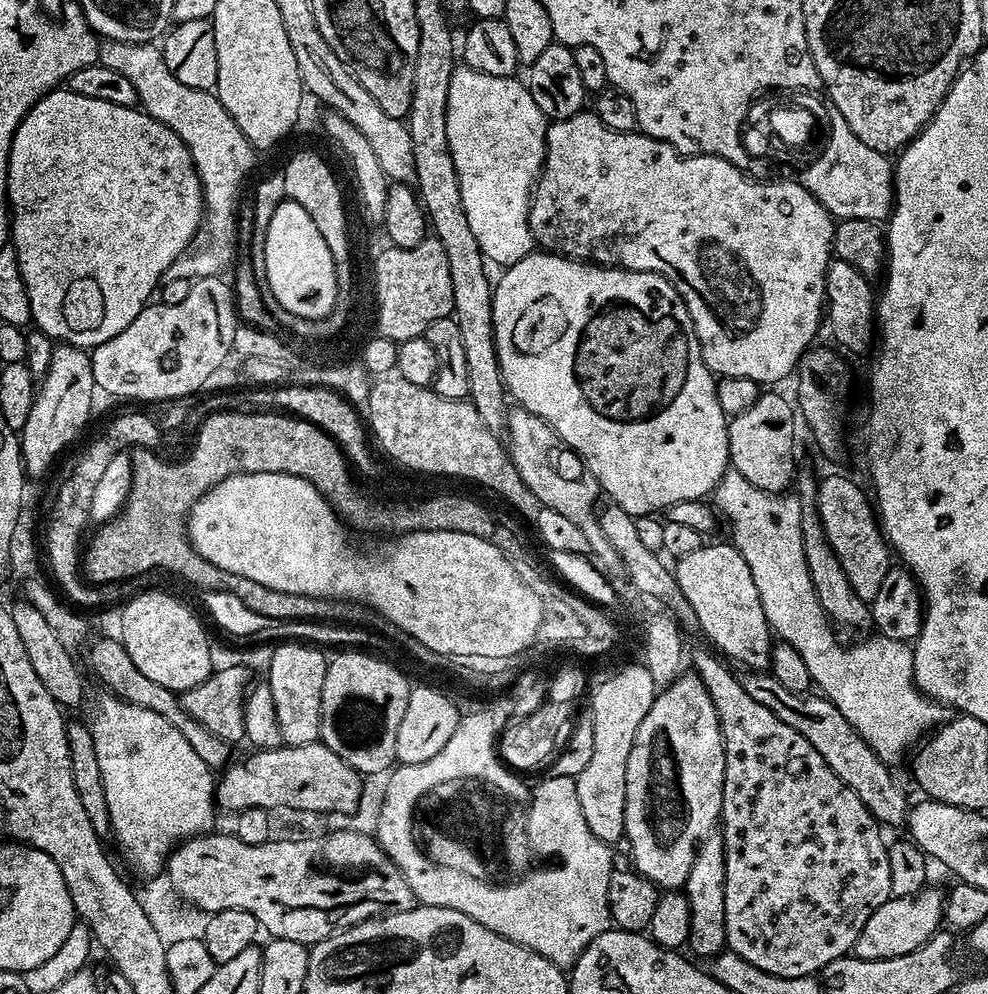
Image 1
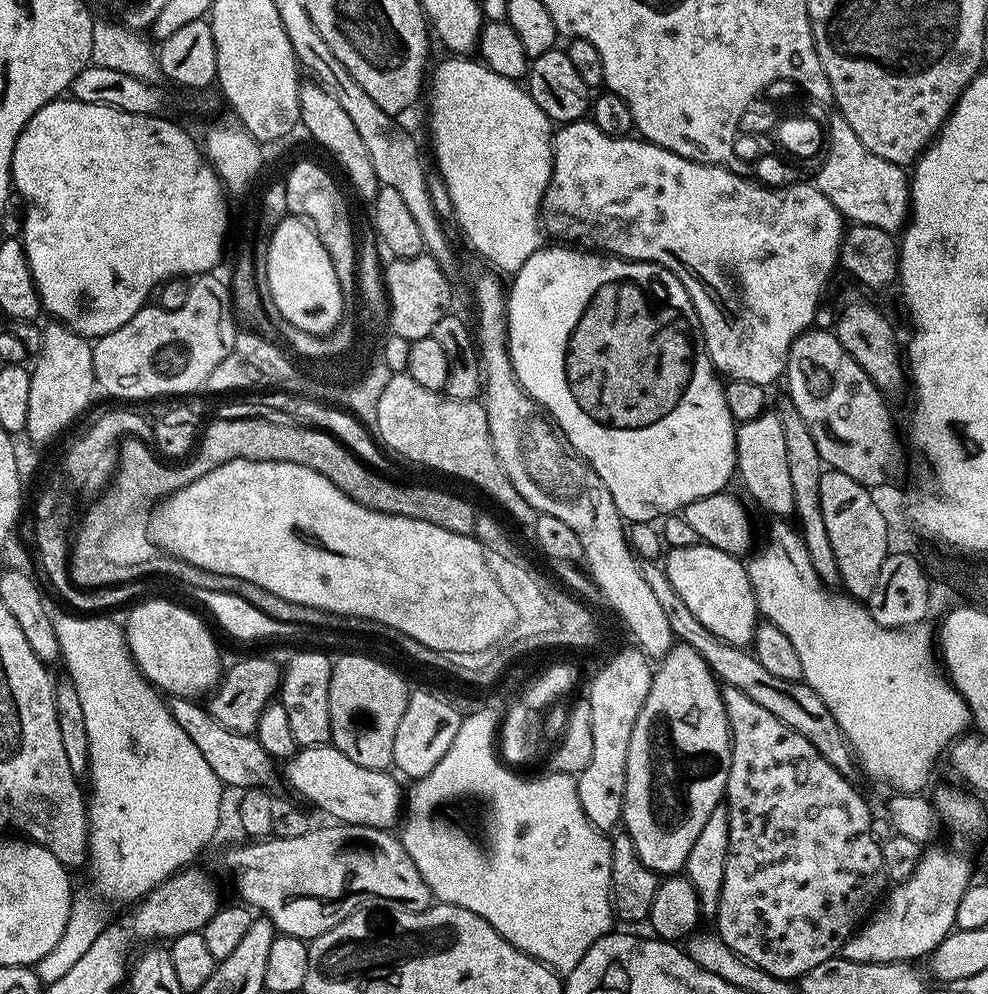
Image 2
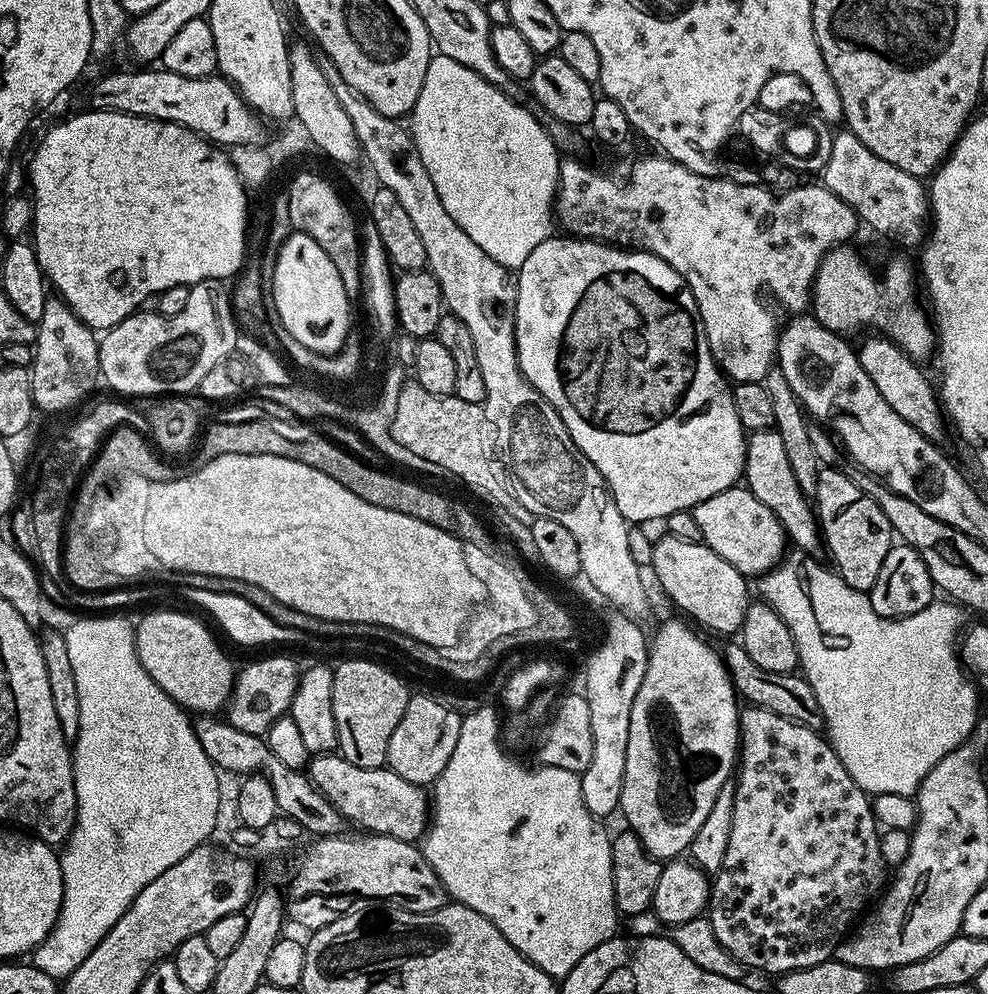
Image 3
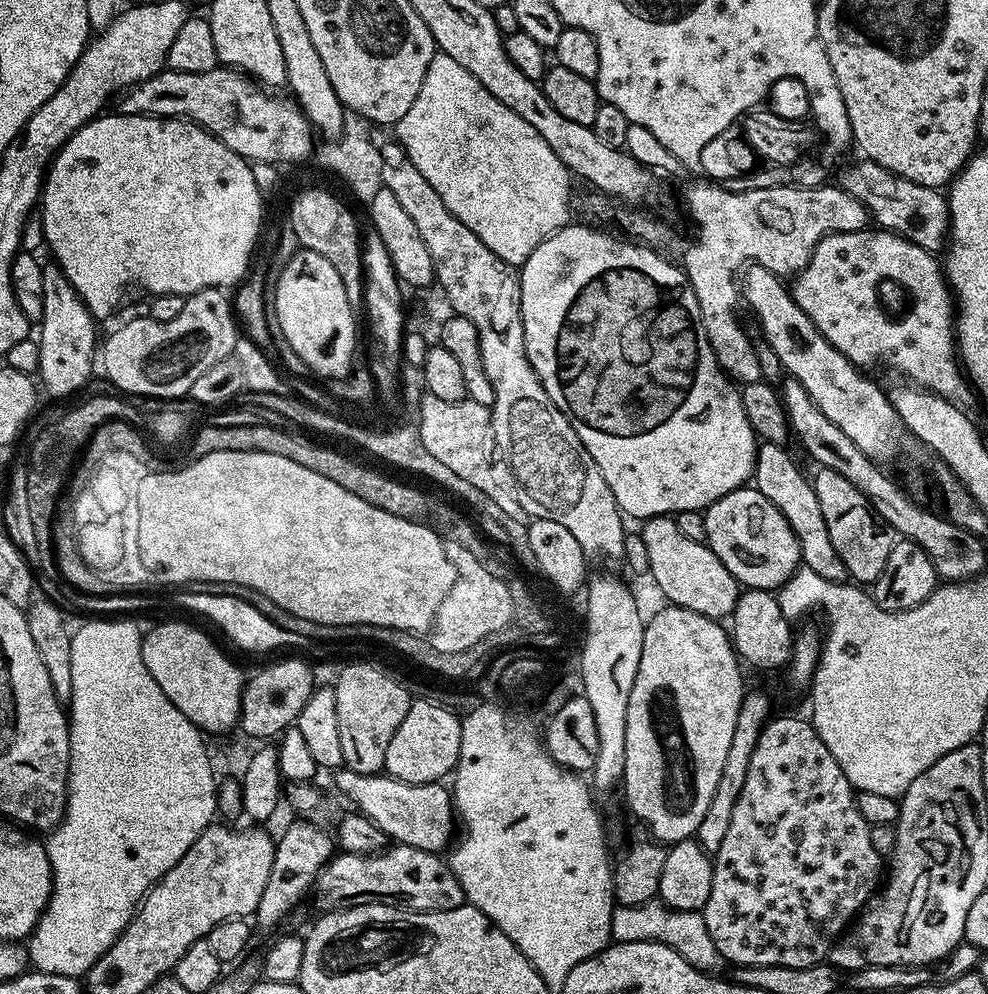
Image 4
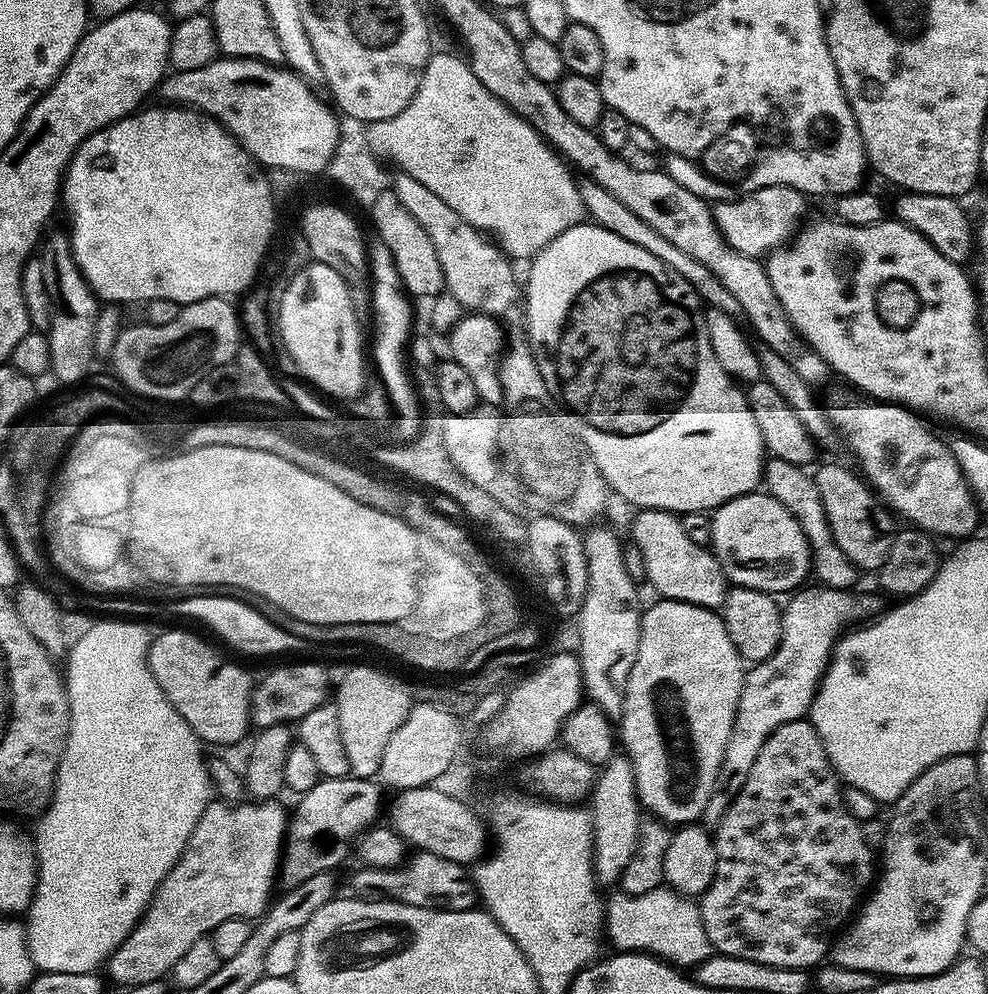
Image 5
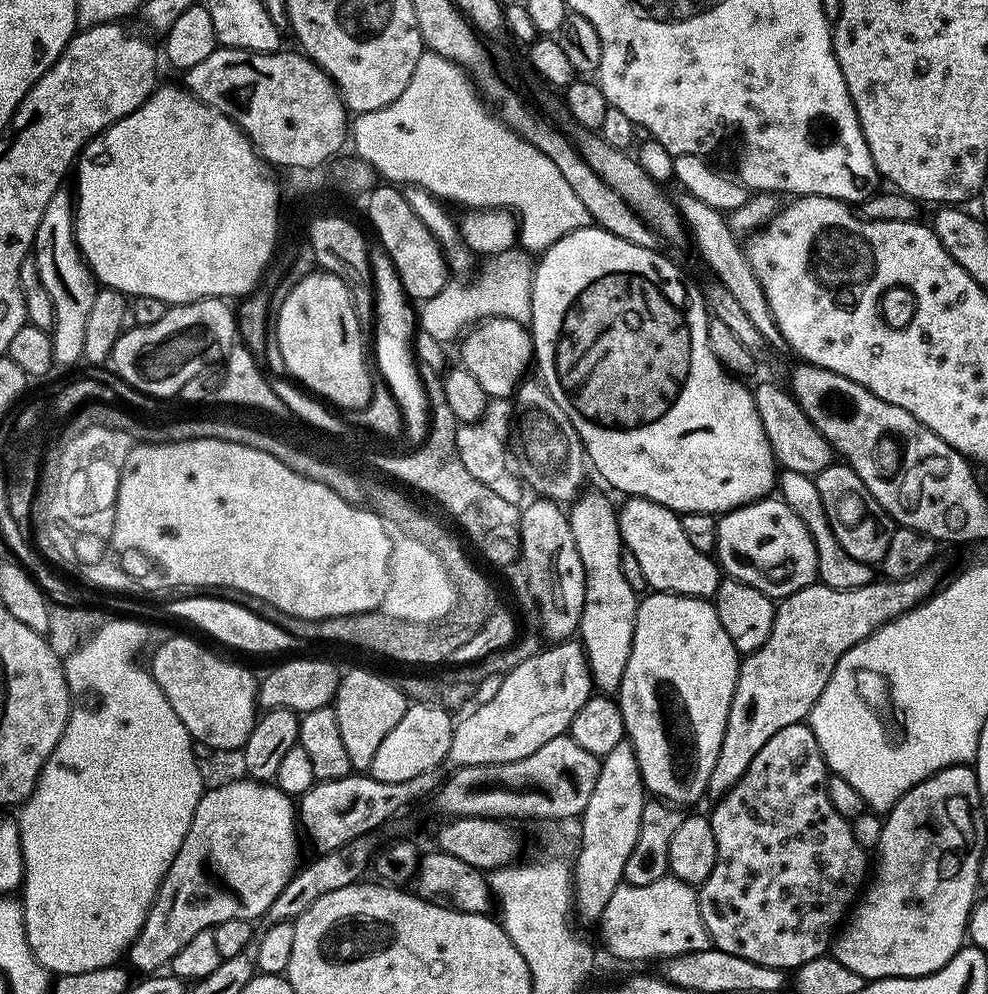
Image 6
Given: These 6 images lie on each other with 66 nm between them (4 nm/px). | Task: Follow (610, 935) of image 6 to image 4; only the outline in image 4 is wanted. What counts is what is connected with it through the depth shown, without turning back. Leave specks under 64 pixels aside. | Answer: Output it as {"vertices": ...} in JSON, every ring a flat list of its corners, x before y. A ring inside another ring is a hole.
{"vertices":[[663,902,639,904,638,906,616,906,612,910,612,940,616,942,638,942,653,940,659,944,670,946,690,966,699,972,711,973,722,964,718,946,714,946,714,938,710,938,710,930,706,930,706,922,700,912,683,912,674,910]]}

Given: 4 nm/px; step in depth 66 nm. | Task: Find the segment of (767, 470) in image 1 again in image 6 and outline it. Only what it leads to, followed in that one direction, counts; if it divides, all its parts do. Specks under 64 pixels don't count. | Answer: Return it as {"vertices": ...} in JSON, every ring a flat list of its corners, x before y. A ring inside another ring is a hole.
{"vertices":[[783,469,778,476,778,496,805,523,814,540,814,549,817,550,817,577,819,583,830,586,834,590,858,590,858,586,866,586,874,579,873,565,858,562,858,558,850,558,846,550,834,538,834,530,824,513,822,494,818,494,818,486,813,477,798,474,796,470]]}

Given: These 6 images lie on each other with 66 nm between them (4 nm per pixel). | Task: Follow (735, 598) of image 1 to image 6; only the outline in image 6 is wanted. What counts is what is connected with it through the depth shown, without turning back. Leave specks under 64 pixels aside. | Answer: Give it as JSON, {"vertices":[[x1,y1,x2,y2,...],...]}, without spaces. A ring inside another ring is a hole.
{"vertices":[[629,496,619,505,620,536,624,540,624,547,638,562,644,575,645,585,658,592,673,592,679,596,698,596,701,598,715,597,722,579,722,569,709,553,694,550,694,546,686,539,682,531,680,516,670,511,658,502,650,502,641,496]]}

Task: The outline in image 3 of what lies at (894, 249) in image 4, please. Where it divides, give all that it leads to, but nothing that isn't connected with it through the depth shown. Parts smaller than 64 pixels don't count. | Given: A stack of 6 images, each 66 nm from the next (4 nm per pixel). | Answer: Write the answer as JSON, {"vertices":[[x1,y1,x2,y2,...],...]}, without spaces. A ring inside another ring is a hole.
{"vertices":[[841,246,826,253,818,266,810,308,816,321,832,332,849,334,856,327,875,330,893,340,911,360,924,362,935,353,938,341,933,321,916,297,916,288,918,292,917,273,906,261,890,261,884,268,884,277,879,280,852,246]]}

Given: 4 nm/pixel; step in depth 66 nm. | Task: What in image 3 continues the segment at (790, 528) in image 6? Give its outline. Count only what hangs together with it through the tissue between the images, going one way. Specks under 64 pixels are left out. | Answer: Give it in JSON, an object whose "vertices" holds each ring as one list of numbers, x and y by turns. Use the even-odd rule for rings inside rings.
{"vertices":[[747,487,728,488,699,503,692,512,702,531,702,542,746,578,758,578,772,571,785,555,788,539,784,528,777,516,754,498]]}

